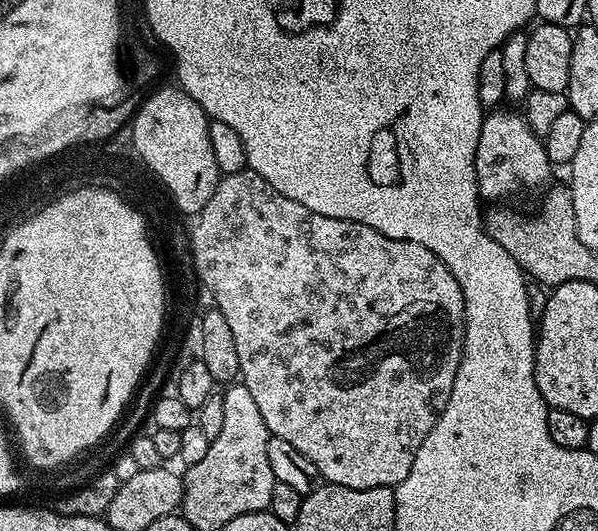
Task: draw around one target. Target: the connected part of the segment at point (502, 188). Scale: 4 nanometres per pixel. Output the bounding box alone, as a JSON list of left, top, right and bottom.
[476,108,554,204]

